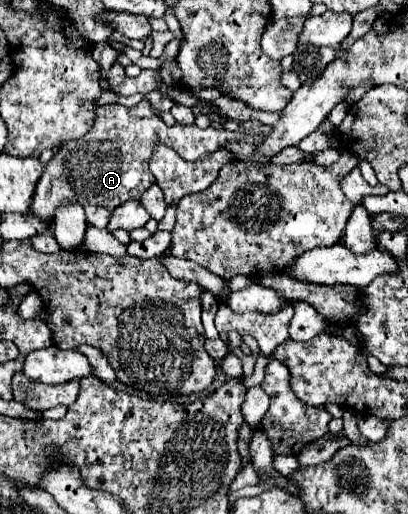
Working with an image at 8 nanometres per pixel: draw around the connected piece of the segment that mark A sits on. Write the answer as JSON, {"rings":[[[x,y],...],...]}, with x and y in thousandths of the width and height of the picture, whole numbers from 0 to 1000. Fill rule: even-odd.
{"rings":[[[350,193],[331,208],[248,204],[238,208],[238,232],[218,263],[208,263],[208,270],[184,270],[179,278],[164,278],[115,317],[91,356],[66,418],[130,434],[135,411],[150,395],[194,395],[203,403],[213,395],[228,395],[277,411],[297,395],[341,391],[355,368],[365,368],[380,356],[375,337],[365,333],[370,286],[380,274],[404,278],[453,309],[483,313],[493,305],[512,305],[537,290],[551,290],[556,278],[600,274],[620,282],[635,278],[645,267],[650,267],[645,259],[620,263],[620,259],[556,255],[542,247],[488,251],[483,243],[444,243],[444,239],[414,247],[370,216],[360,193]]]}

